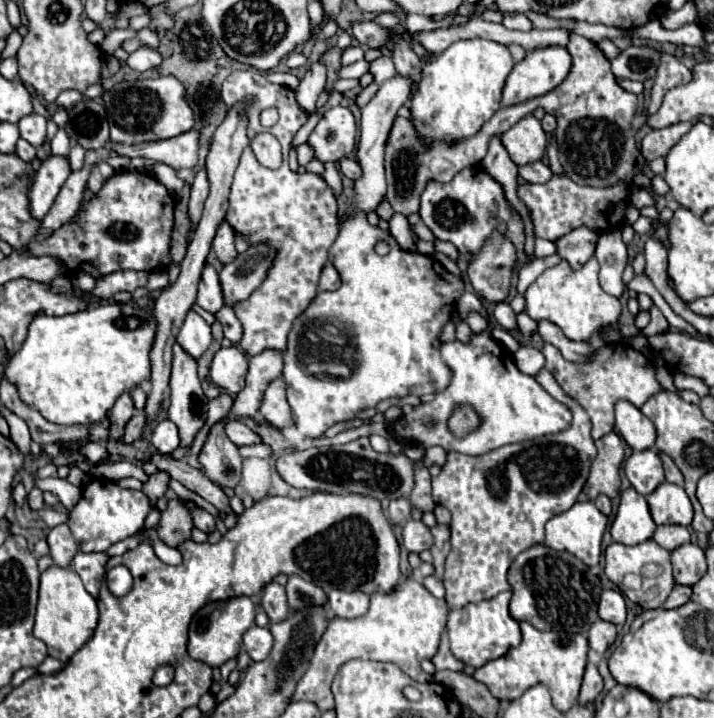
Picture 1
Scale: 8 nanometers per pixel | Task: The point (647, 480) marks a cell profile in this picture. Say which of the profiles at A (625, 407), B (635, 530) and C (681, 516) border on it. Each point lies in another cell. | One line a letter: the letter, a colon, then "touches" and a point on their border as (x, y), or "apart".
A: touches (643, 449)
B: touches (638, 491)
C: touches (655, 488)

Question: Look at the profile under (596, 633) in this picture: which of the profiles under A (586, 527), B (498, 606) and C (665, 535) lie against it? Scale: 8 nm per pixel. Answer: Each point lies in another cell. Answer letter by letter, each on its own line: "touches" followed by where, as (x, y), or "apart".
A: apart
B: apart
C: apart

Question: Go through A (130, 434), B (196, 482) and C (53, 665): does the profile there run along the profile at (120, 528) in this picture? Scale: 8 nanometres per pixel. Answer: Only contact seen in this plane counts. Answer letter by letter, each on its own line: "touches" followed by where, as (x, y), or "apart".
A: apart
B: apart
C: apart

